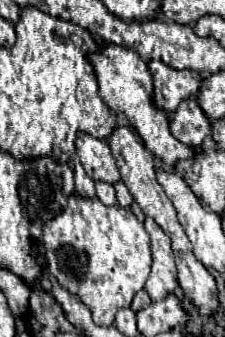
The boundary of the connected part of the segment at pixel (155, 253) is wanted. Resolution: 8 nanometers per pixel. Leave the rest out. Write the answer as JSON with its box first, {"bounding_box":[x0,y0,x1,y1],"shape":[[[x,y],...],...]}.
{"bounding_box":[144,218,178,302],"shape":[[[146,218],[144,226],[152,238],[152,272],[150,278],[146,280],[144,290],[150,294],[154,302],[158,302],[178,286],[174,252],[170,248],[170,238],[152,218]]]}

